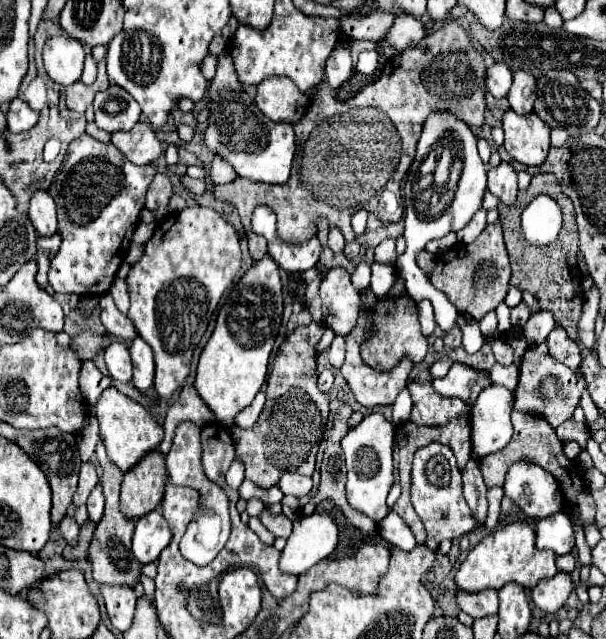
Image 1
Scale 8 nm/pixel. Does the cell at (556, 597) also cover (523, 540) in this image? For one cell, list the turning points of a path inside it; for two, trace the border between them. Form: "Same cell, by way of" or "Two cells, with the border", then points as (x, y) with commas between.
Two cells, with the border (528, 591), (530, 589), (533, 589), (541, 580), (544, 580), (545, 578), (552, 578), (553, 576), (555, 576), (555, 574), (558, 574), (558, 571)

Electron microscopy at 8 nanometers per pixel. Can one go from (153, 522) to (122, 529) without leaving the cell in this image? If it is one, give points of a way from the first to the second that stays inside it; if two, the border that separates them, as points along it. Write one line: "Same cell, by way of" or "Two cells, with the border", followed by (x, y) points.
Two cells, with the border (136, 521), (135, 533), (132, 539), (132, 551), (135, 555), (135, 558), (142, 565)

